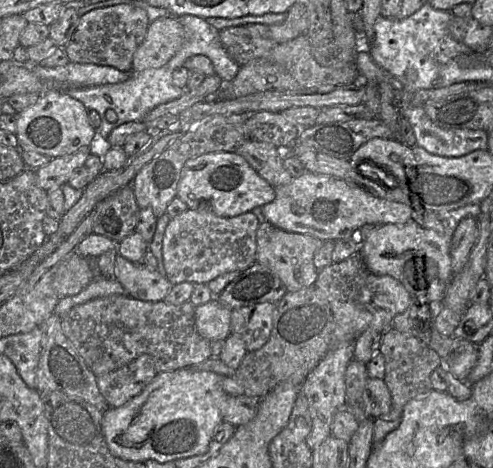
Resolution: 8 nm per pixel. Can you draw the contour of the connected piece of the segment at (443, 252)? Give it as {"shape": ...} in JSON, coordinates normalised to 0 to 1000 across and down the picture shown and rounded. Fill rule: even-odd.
{"shape":[[[842,474],[779,479],[751,487],[728,547],[740,573],[761,588],[787,588],[809,600],[840,645],[895,658],[919,596],[913,504],[860,487]]]}

